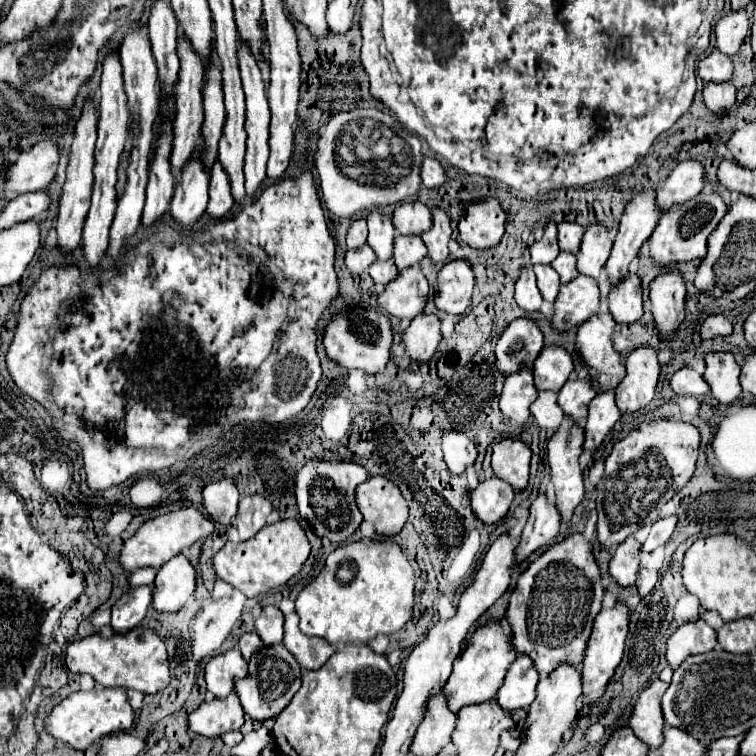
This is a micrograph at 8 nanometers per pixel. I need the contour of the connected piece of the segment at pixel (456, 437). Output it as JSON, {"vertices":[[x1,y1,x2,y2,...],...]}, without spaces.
{"vertices":[[445,433,443,435,443,455,449,471,453,475,461,475,467,471,469,465,477,459,477,449,473,439,469,439,465,433]]}

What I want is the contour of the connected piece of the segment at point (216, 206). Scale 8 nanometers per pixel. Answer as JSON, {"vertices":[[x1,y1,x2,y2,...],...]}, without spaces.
{"vertices":[[219,159,213,163,211,167,211,183,209,183,209,205,207,205,207,213,211,217,221,219,223,215,229,213,229,209,233,207,233,195,231,195,231,181,229,175,225,173,225,169,221,167]]}

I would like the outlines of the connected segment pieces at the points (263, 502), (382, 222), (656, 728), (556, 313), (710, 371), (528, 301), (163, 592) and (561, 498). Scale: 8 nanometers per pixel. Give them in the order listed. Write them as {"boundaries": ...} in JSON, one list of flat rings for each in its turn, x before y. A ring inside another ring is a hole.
{"boundaries":[[[247,495,239,501,239,511,235,519,235,527,239,531,239,539,247,541,257,535,259,529,265,527,267,515,273,511,271,503,261,495]],[[371,211,367,217,369,223,369,237,367,245,375,251,377,259,391,259,393,257,393,239,395,239,395,227,391,223,389,215,383,215,379,211]],[[655,681,651,683,639,697,633,715,629,717,629,727,647,743,651,749,657,749,663,743,663,711,661,711,661,697,667,691,667,683]],[[579,275,571,283,561,285,561,291,559,291,559,295,555,299,555,305,553,305,551,327,553,327,553,331,559,331,559,333,575,329,581,323,585,323,587,319,591,319,593,315,597,315,597,311,599,311,599,287,597,287,597,281,587,279,585,275]],[[709,353,705,357,705,381,711,387,713,397,719,403,733,403,741,395,739,385,739,365,735,363,733,353]],[[525,267,525,269,521,271,519,281,515,283,515,301,517,301,517,305,519,305,521,309,531,311,531,313,533,313,533,311,539,311,539,307,541,307,541,303,543,303,531,267]],[[175,555,157,571,153,583,153,609,177,613,195,591,195,569,185,555]],[[563,419,561,427,557,429,557,433,549,439,547,445,547,453,549,453,549,467,551,467,551,481,553,481,553,489,557,495,557,511,561,515,561,523,569,523,573,517,575,507,583,501,585,495,585,485,583,485,583,475,581,475,581,467,579,467,579,455,581,455,581,447,583,447,583,429,575,427,571,423,571,419]]]}

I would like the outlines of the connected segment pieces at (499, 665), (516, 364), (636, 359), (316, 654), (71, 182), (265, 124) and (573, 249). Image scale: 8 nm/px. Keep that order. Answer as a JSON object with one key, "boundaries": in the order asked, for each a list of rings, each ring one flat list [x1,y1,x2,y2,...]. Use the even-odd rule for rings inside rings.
{"boundaries":[[[505,619,503,621,489,621,487,625,475,629,469,645,459,655,459,661,453,663,453,673,443,687,443,695,447,697,447,705,449,705,451,713,457,713,465,705,485,703,495,697,495,693,503,685,503,679,505,679,509,665,517,657,511,651,509,639,511,639,511,629,507,627]],[[515,319,499,337,495,347,495,367,511,375,521,367,533,367,543,349,543,333,529,319]],[[651,347,635,349,627,359,627,375,615,389,615,403,621,415,645,409,655,397,659,377,657,351]],[[297,613,285,615,283,645,299,661,301,669,313,669,313,671,321,669,327,663,327,659,335,653,335,649,329,643,323,643,323,639,311,639,299,631]],[[93,101,85,103,85,111,75,127,75,139,73,139,73,149,67,165,67,181,63,185,63,193,59,199,59,215,57,215,57,235,59,235,59,249,63,253,71,253,79,243,81,243,81,231,83,231,83,221,91,205,91,187,93,187,93,149,95,149,95,139,97,139,97,115]],[[239,45,239,69,241,69,241,79,243,79,243,91,245,91,245,103,247,103,247,121,245,121,245,131,247,131,247,155,245,155,245,189,249,195,253,195,259,187,259,183,265,179,265,165,267,165,267,155,269,155,269,107,267,107,267,95,265,95,265,81,261,75,259,65,255,65,255,59,251,59,251,51,247,47]],[[561,223,559,225,559,249,567,253,577,253,583,233,585,229,577,223]]]}

